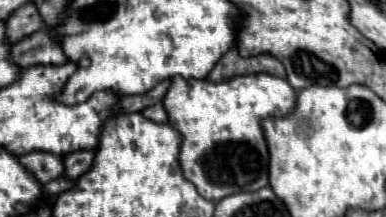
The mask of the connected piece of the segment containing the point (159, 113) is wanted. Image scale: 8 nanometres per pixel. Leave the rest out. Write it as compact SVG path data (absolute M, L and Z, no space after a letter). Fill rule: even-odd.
M155 104L155 106L145 108L145 110L143 110L143 116L149 118L149 120L153 120L153 122L159 122L159 124L167 122L167 112L165 112L163 104Z

